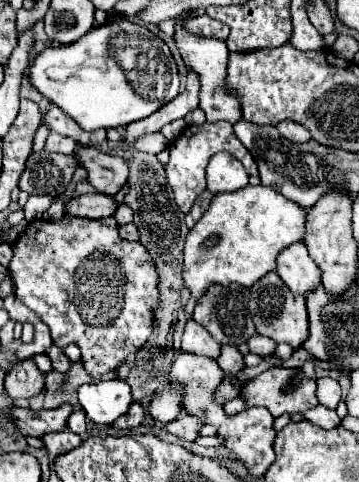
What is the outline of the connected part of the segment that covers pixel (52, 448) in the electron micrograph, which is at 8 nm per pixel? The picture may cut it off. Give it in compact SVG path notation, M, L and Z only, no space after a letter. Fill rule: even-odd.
M63 430L63 432L55 432L55 434L47 434L41 438L45 442L45 448L49 452L49 460L55 462L57 456L77 448L81 444L81 436L73 434L71 430Z

